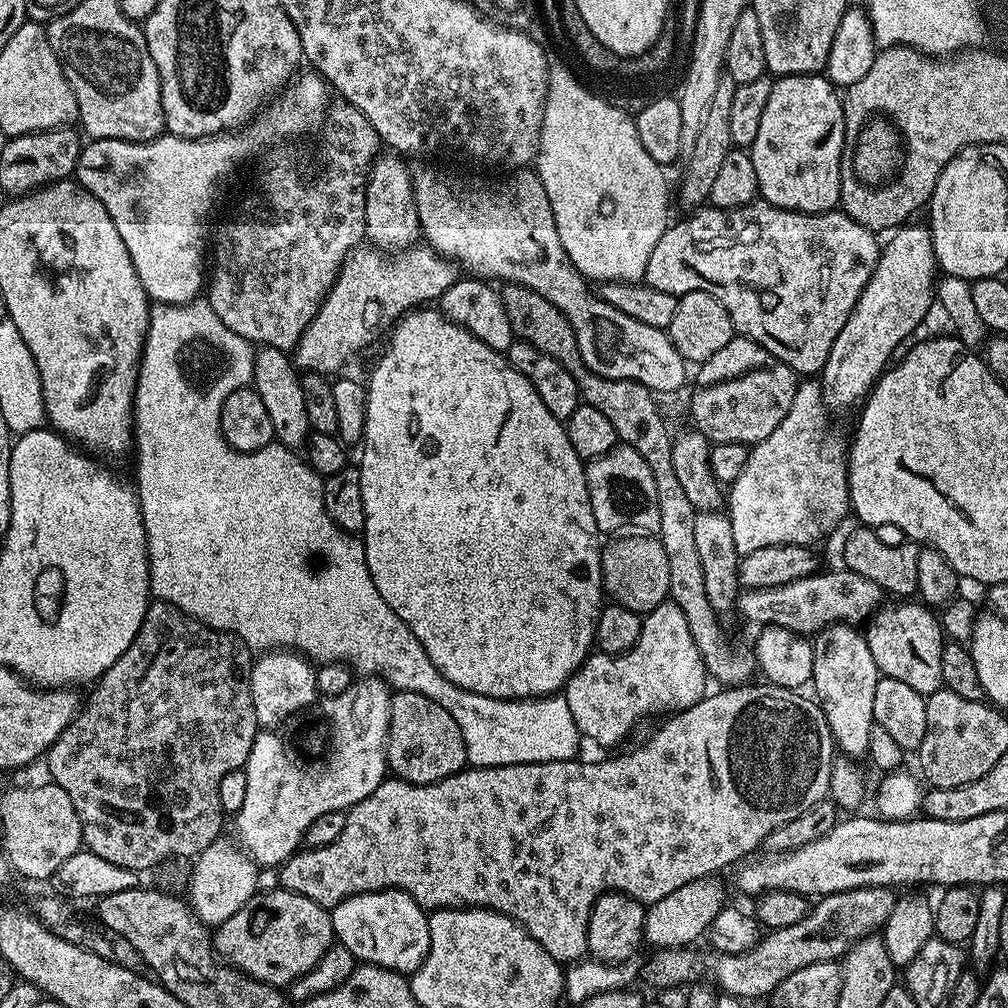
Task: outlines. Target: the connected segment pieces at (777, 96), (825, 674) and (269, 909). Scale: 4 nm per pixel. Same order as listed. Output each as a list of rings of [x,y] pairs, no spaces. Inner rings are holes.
[[[824,74],[811,76],[781,76],[773,83],[770,99],[766,102],[766,110],[762,114],[762,123],[758,126],[758,138],[754,138],[750,155],[754,162],[754,174],[758,178],[759,199],[775,208],[785,208],[791,212],[830,212],[840,203],[840,159],[844,149],[844,101],[835,84]]]
[[[829,624],[827,628],[821,628],[819,632],[815,633],[814,639],[812,640],[812,679],[810,684],[811,687],[816,687],[814,696],[820,705],[820,709],[824,711],[824,717],[830,726],[833,745],[835,745],[835,747],[839,749],[845,757],[859,758],[858,756],[861,756],[861,758],[864,758],[868,755],[868,747],[870,746],[870,730],[874,726],[874,690],[878,690],[880,677],[881,674],[878,670],[878,666],[874,662],[874,657],[870,654],[867,635],[865,635],[859,627],[850,624]]]
[[[279,886],[257,891],[238,914],[226,918],[214,932],[214,947],[221,961],[278,989],[293,984],[306,970],[312,970],[333,943],[329,909]]]

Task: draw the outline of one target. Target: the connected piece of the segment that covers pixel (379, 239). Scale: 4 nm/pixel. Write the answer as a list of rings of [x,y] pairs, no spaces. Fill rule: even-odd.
[[[385,154],[377,155],[376,159],[373,160],[371,168],[368,169],[368,181],[366,182],[366,236],[369,241],[375,247],[382,248],[385,250],[403,250],[405,248],[412,247],[413,244],[417,243],[417,240],[421,237],[420,231],[420,219],[418,218],[418,210],[416,209],[416,203],[414,202],[414,190],[412,189],[412,174],[409,165],[404,165],[405,161],[396,154]]]

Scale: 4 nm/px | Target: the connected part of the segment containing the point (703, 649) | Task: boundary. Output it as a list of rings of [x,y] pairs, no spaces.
[[[505,283],[499,289],[499,294],[506,306],[513,333],[530,346],[542,350],[542,354],[550,354],[550,358],[557,360],[560,367],[574,378],[579,399],[594,406],[594,410],[600,411],[614,425],[617,441],[629,444],[631,448],[638,450],[638,454],[642,454],[642,458],[646,458],[646,466],[650,466],[650,474],[654,474],[654,486],[658,486],[658,539],[666,550],[666,562],[670,562],[669,599],[686,615],[690,634],[693,635],[694,644],[702,654],[704,668],[709,675],[725,687],[739,687],[741,684],[749,683],[753,679],[752,674],[757,671],[755,649],[749,643],[726,643],[721,619],[706,598],[706,589],[702,582],[702,565],[694,543],[694,518],[697,509],[690,502],[690,498],[686,498],[678,482],[674,462],[670,459],[672,436],[664,425],[664,416],[656,405],[657,397],[652,389],[634,380],[602,378],[589,370],[582,362],[576,332],[570,326],[566,314],[562,314],[562,310],[554,306],[554,302],[546,302],[542,294],[534,294],[534,290],[521,284],[509,283]]]

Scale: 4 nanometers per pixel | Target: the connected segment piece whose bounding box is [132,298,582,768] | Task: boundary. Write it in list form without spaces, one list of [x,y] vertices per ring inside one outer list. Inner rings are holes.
[[[197,298],[191,304],[157,304],[151,305],[148,314],[148,333],[144,335],[144,352],[140,355],[140,373],[136,379],[136,396],[132,400],[132,422],[134,425],[134,453],[136,452],[136,480],[134,479],[134,487],[140,498],[140,513],[144,519],[144,529],[146,530],[146,538],[148,539],[148,587],[151,595],[156,600],[164,600],[167,604],[172,604],[178,610],[182,610],[187,616],[192,616],[195,620],[202,621],[212,628],[217,628],[223,632],[232,632],[238,638],[242,638],[242,642],[247,648],[252,649],[253,653],[263,654],[269,650],[295,650],[302,656],[308,657],[309,660],[317,665],[321,664],[346,664],[352,669],[353,673],[363,674],[368,678],[379,678],[385,684],[391,686],[397,692],[413,692],[414,694],[422,694],[425,698],[430,698],[430,702],[438,702],[438,706],[442,706],[442,710],[446,710],[446,714],[450,714],[450,718],[454,718],[454,722],[458,722],[458,730],[462,730],[462,742],[466,742],[466,754],[468,755],[468,764],[474,768],[501,768],[502,766],[514,766],[515,764],[537,764],[538,762],[554,762],[555,760],[575,760],[578,753],[576,752],[582,745],[582,737],[578,726],[574,726],[574,717],[570,714],[570,706],[566,706],[566,698],[563,694],[553,694],[551,696],[534,696],[526,700],[503,700],[502,698],[490,698],[486,694],[474,694],[470,690],[462,690],[458,686],[454,686],[454,682],[450,682],[440,673],[438,666],[434,666],[434,662],[430,662],[430,654],[426,654],[426,650],[422,650],[422,642],[418,642],[418,638],[414,638],[414,634],[410,630],[410,626],[406,626],[406,622],[402,622],[402,618],[398,618],[398,614],[394,614],[394,610],[390,610],[390,606],[386,606],[386,598],[382,598],[382,594],[378,594],[378,586],[374,586],[374,578],[370,578],[370,570],[366,566],[366,550],[364,549],[364,541],[359,535],[351,532],[344,532],[330,518],[330,514],[326,514],[326,506],[324,505],[324,481],[322,477],[309,466],[307,459],[303,455],[297,454],[293,449],[282,446],[278,443],[270,443],[262,450],[254,450],[253,452],[239,452],[234,450],[224,440],[224,435],[220,429],[220,411],[226,402],[226,398],[230,398],[230,394],[239,388],[247,388],[251,385],[252,375],[254,374],[254,358],[256,352],[253,345],[246,338],[242,338],[238,334],[234,334],[234,330],[230,330],[230,326],[226,326],[222,322],[222,318],[218,318],[218,314],[214,314],[214,310],[203,299]]]

